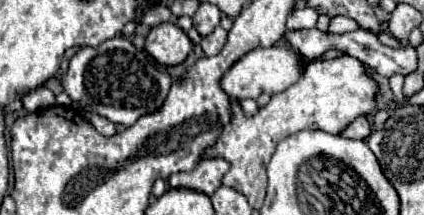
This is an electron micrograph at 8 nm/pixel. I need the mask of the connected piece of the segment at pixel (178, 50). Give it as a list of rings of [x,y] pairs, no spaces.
[[[161,23],[153,27],[145,41],[145,51],[163,67],[179,65],[191,53],[193,43],[175,23]]]

